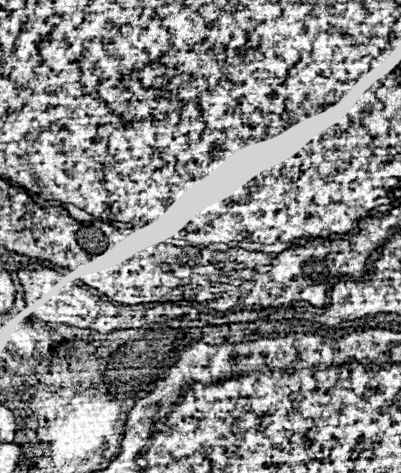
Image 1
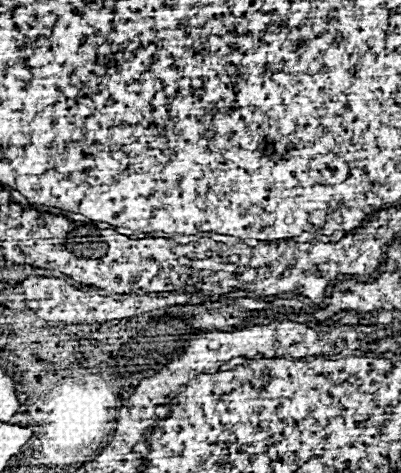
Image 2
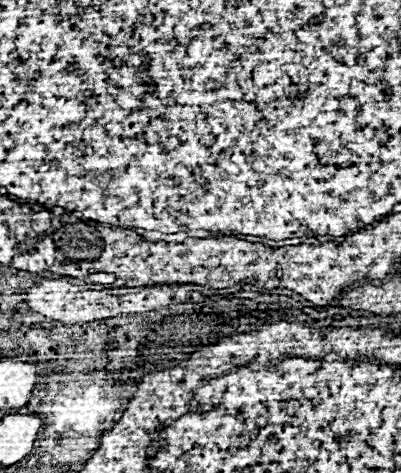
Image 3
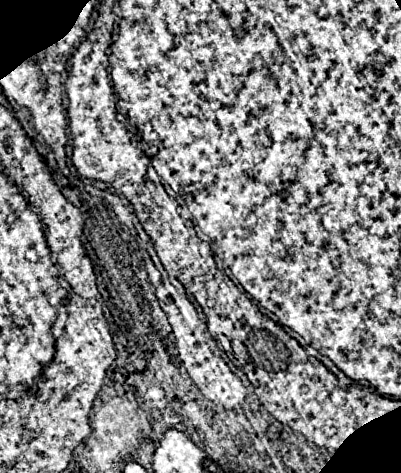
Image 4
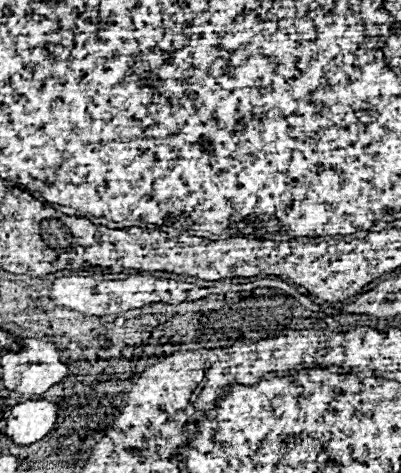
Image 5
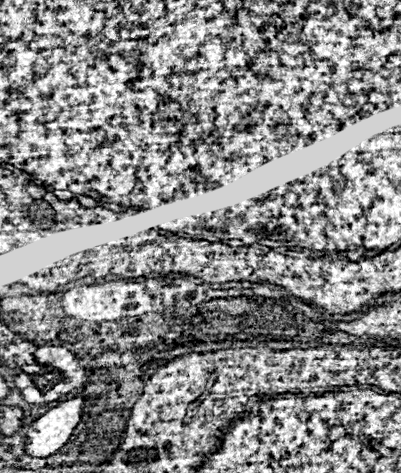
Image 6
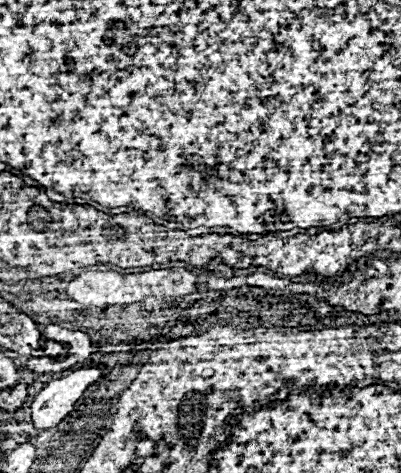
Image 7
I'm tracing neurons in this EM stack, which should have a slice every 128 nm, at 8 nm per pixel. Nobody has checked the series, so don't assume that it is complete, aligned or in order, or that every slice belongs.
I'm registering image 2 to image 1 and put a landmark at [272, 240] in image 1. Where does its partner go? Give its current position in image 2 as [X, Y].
[265, 232]

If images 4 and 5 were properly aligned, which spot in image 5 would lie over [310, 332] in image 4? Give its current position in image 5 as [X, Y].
[61, 195]

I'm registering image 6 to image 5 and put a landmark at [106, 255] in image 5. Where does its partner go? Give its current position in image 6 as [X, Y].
[109, 263]

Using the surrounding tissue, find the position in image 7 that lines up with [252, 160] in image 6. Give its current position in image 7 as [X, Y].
[256, 172]

